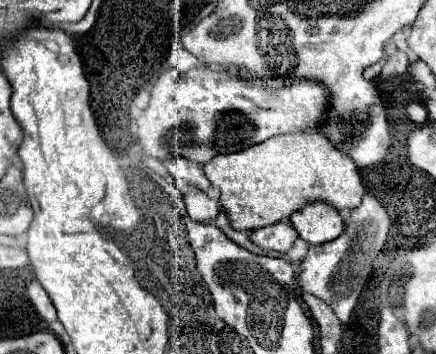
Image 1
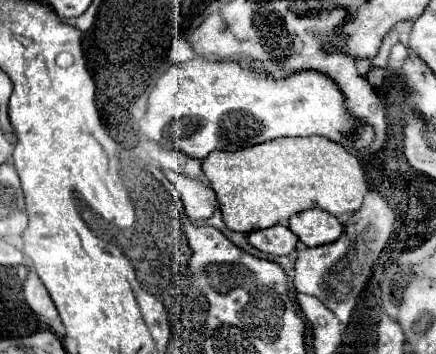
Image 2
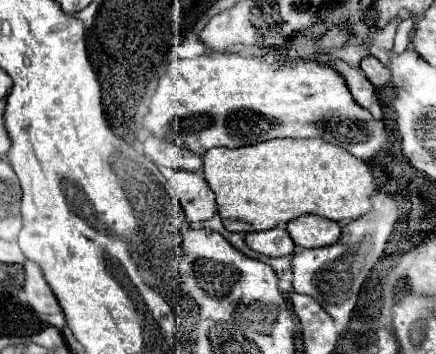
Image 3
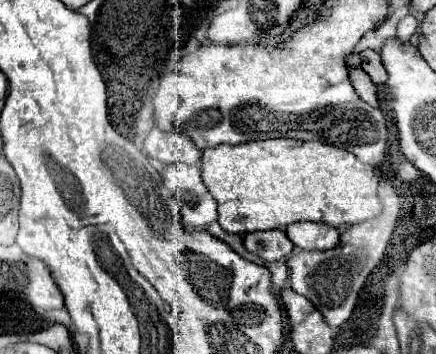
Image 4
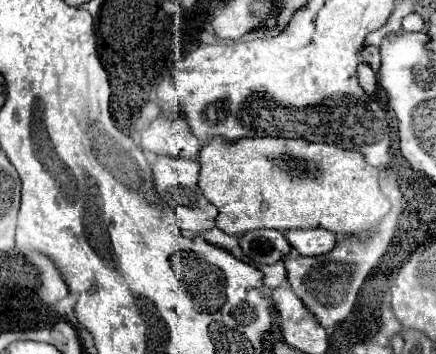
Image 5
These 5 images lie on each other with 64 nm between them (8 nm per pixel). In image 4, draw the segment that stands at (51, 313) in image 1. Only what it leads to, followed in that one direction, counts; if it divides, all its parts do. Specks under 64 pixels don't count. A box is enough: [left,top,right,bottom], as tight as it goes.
[23,258,64,310]

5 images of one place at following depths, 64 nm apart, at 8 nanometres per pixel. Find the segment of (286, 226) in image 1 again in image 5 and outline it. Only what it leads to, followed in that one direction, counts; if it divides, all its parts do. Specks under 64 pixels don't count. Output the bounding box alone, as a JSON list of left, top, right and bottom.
[240,230,292,264]

